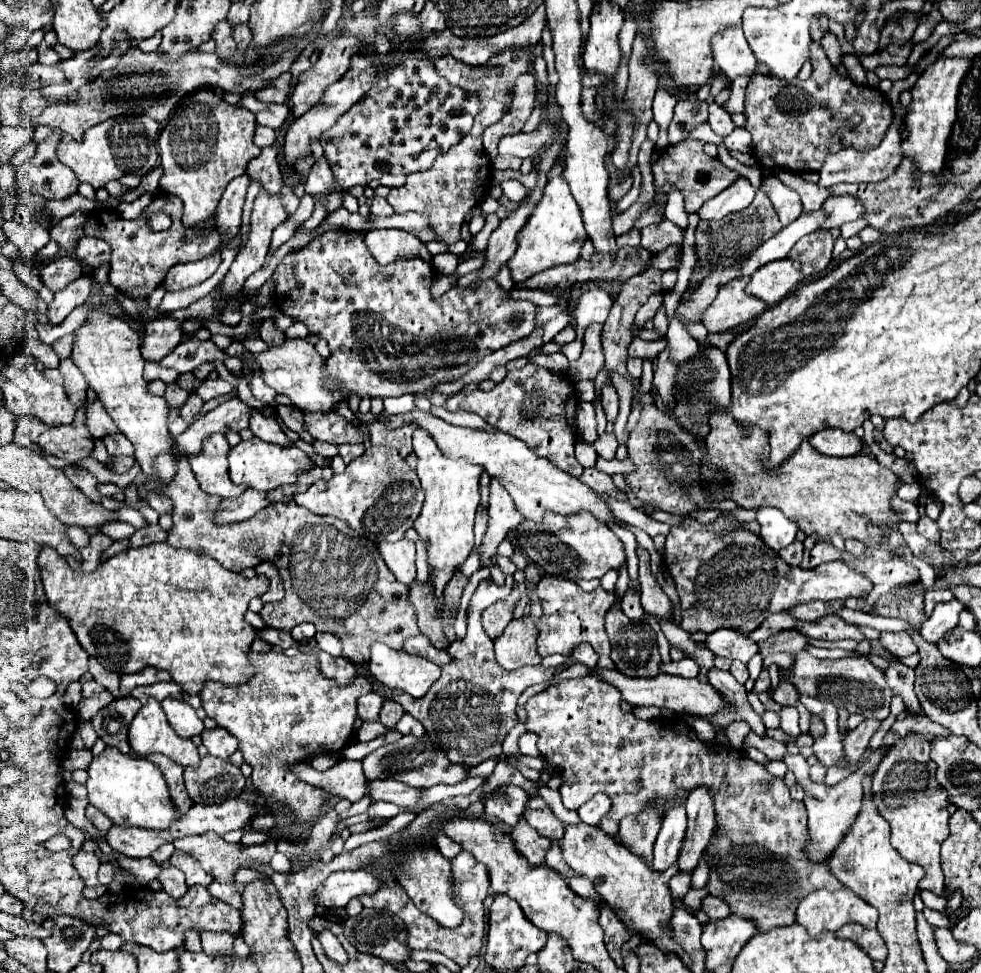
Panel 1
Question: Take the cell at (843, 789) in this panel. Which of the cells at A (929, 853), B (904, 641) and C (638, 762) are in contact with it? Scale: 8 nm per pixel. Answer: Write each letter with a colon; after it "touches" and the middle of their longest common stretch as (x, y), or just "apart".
A: touches (881, 761)
B: apart
C: touches (808, 838)

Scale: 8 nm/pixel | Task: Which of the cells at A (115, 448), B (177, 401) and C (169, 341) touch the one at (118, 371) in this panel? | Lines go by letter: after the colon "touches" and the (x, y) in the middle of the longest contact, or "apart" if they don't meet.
A: touches (130, 442)
B: touches (166, 403)
C: touches (139, 348)

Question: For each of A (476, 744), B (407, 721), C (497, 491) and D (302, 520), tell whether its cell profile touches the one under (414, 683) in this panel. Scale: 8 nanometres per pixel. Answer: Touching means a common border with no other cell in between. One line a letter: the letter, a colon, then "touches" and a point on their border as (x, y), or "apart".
A: touches (421, 696)
B: apart
C: apart
D: touches (384, 644)

